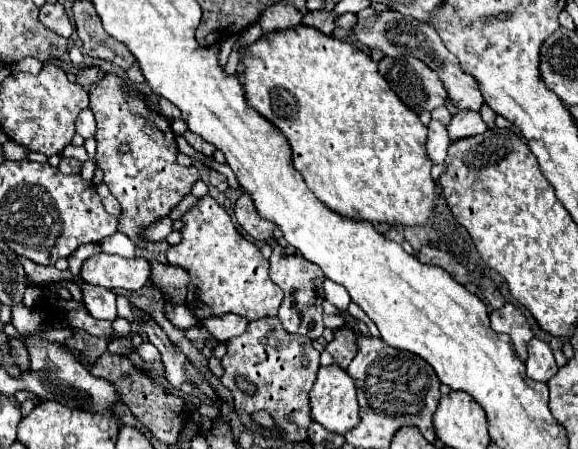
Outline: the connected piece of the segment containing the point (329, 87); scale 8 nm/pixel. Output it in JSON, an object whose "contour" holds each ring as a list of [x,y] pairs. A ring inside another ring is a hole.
{"contour":[[[298,25],[294,31],[280,31],[278,35],[262,35],[256,43],[252,43],[246,53],[242,55],[242,61],[246,65],[244,71],[244,91],[248,97],[248,105],[254,107],[260,115],[264,115],[268,121],[272,121],[288,139],[290,147],[292,147],[292,161],[294,167],[302,173],[306,185],[310,187],[310,191],[322,201],[326,203],[332,211],[336,211],[338,215],[352,219],[352,221],[370,221],[370,223],[386,223],[390,227],[416,227],[416,225],[424,225],[430,215],[434,213],[436,201],[440,197],[440,187],[436,185],[436,181],[430,175],[432,169],[432,161],[426,159],[426,137],[428,137],[428,127],[422,125],[420,117],[410,111],[400,99],[398,95],[390,89],[390,85],[386,83],[386,79],[382,79],[382,75],[378,73],[378,63],[372,61],[370,55],[366,55],[364,51],[356,49],[354,45],[334,39],[334,37],[326,37],[322,35],[318,29],[310,29],[306,25]]]}

